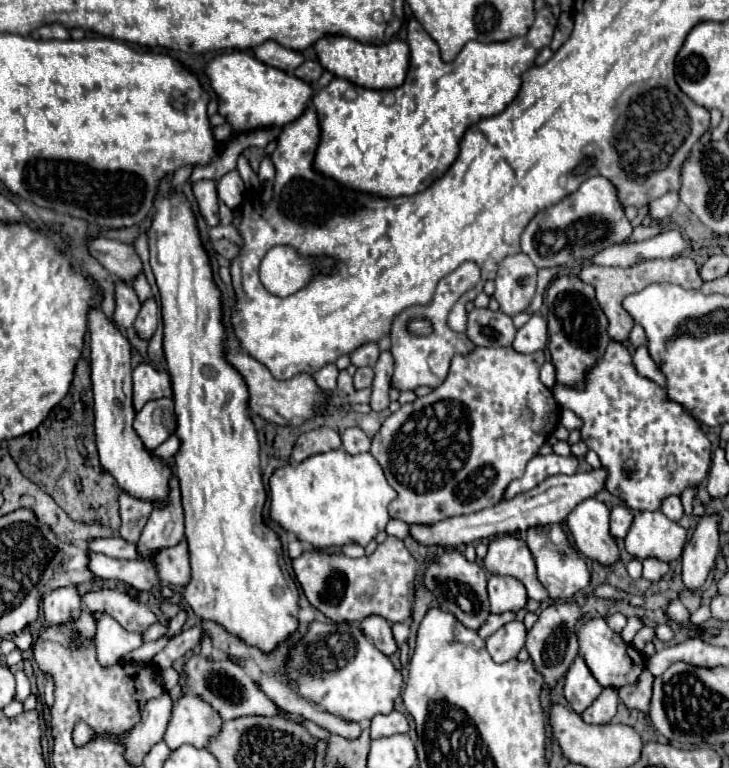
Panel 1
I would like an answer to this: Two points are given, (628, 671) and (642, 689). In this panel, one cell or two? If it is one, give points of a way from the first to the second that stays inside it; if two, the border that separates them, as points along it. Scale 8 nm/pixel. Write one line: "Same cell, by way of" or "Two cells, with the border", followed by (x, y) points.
Two cells, with the border (618, 690), (620, 689), (620, 687), (636, 683), (636, 681), (639, 679), (640, 673), (642, 673), (642, 671), (645, 668)

